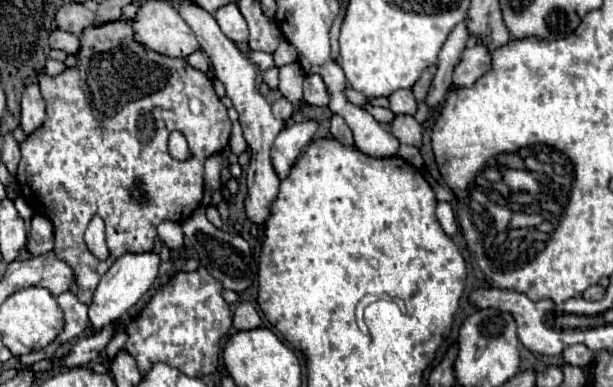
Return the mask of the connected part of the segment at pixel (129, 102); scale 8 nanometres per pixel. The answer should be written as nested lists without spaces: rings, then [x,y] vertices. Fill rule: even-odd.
[[[131,20],[127,22],[103,22],[87,26],[81,32],[81,48],[75,54],[77,64],[85,66],[85,82],[91,92],[93,114],[85,96],[81,94],[79,80],[75,80],[77,70],[65,70],[59,76],[39,76],[41,94],[47,102],[47,118],[41,128],[31,132],[21,142],[21,162],[17,168],[17,182],[21,194],[35,214],[47,216],[55,226],[55,254],[65,260],[77,278],[77,298],[89,304],[99,278],[111,268],[111,264],[125,252],[147,252],[153,248],[155,228],[161,220],[187,220],[203,198],[203,164],[209,156],[219,154],[229,144],[231,120],[227,108],[221,104],[213,90],[211,80],[191,68],[187,60],[169,58],[147,50],[143,44],[135,42],[135,30]],[[173,130],[179,130],[191,150],[191,158],[175,160],[167,150],[167,138]],[[141,184],[147,198],[135,200],[133,190]],[[99,214],[107,228],[109,258],[105,262],[97,260],[85,246],[83,234],[91,218]]]

